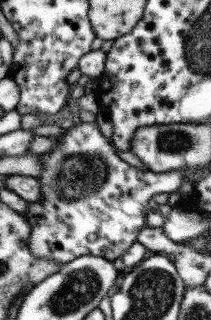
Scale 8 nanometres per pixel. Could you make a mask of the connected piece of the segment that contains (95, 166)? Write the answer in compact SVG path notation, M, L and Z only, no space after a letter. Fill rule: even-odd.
M82 122L65 129L64 133L57 136L57 142L55 149L41 157L43 173L41 177L37 177L41 182L41 203L29 202L29 207L23 211L31 222L29 248L37 258L53 258L61 265L84 255L104 257L109 261L122 258L137 241L139 231L146 226L148 202L153 195L178 191L185 181L181 170L142 171L123 161L98 125Z

